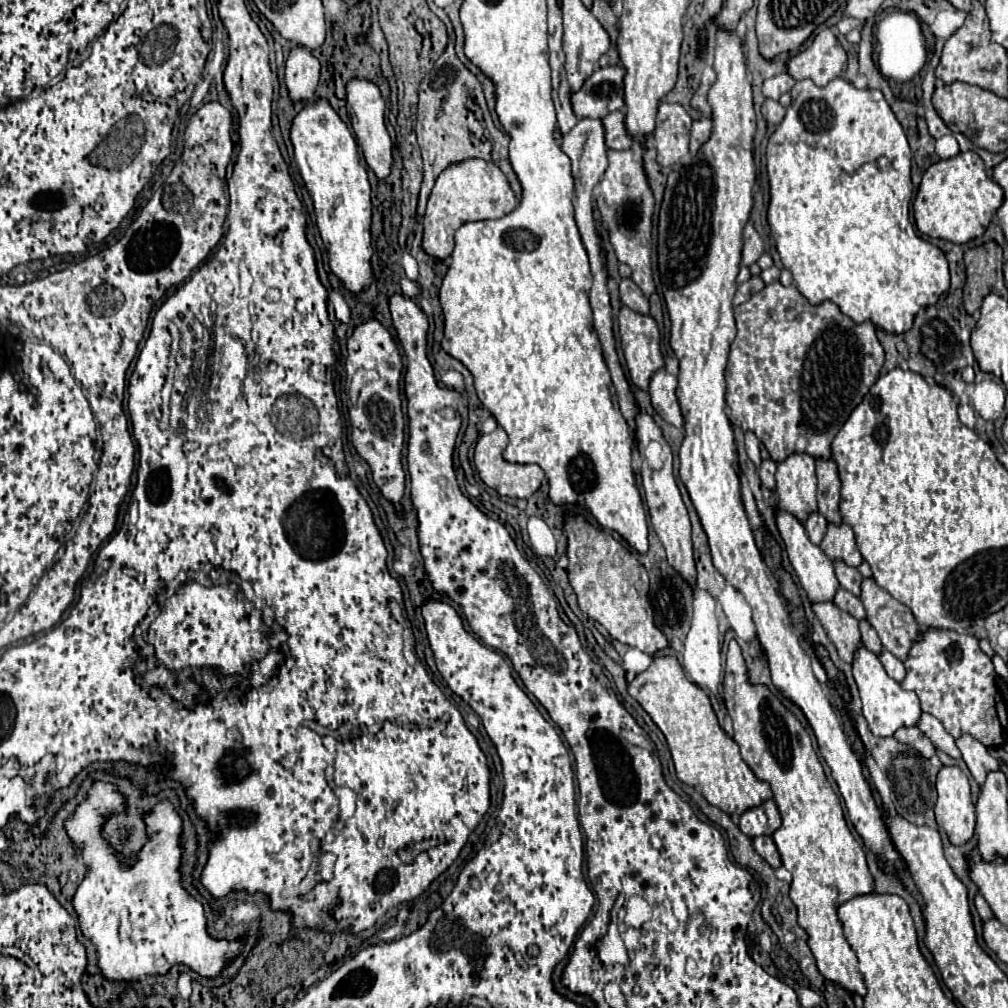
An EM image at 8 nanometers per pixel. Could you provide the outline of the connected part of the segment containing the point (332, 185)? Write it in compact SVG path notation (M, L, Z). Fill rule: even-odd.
M325 98L305 104L291 122L291 142L301 178L313 198L317 226L329 248L333 274L351 292L361 292L373 282L371 272L371 186L367 170L359 160L359 150L347 124L333 112Z

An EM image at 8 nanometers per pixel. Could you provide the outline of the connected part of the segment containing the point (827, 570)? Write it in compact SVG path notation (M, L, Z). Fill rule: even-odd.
M779 510L777 512L777 528L779 528L779 534L781 534L783 542L785 542L785 550L787 550L789 562L791 562L795 574L799 576L799 582L801 582L803 590L807 592L809 600L813 604L817 604L817 602L831 602L835 592L837 592L837 588L839 588L839 580L835 578L835 572L833 572L833 562L825 556L825 552L819 546L811 544L803 524L795 516Z

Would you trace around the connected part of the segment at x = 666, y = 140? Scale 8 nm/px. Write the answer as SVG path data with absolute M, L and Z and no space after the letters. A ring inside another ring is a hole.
M663 102L657 112L657 124L650 140L657 152L659 166L671 166L689 152L691 116L679 104Z

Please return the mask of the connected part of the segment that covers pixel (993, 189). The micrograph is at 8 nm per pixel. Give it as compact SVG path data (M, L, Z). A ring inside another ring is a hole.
M961 152L955 158L939 160L927 168L913 202L913 216L921 234L965 244L973 238L983 236L1001 204L1003 188L987 176L979 154Z

